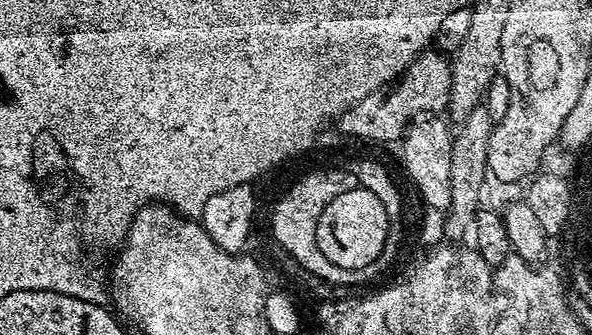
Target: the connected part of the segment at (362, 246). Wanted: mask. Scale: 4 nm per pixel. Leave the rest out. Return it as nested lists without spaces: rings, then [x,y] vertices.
[[[357,189],[337,196],[319,216],[316,226],[318,247],[323,255],[341,268],[358,269],[378,259],[389,230],[386,208],[374,192]]]

